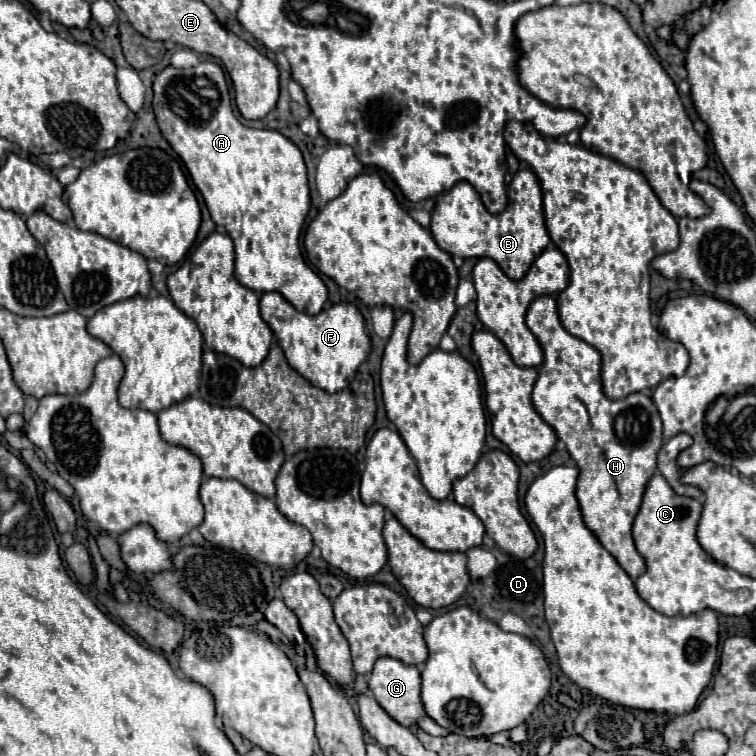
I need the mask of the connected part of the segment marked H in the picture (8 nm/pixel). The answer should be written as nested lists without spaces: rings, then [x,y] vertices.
[[[540,296],[530,304],[528,314],[526,314],[526,324],[532,330],[532,334],[538,338],[544,350],[544,364],[538,368],[540,376],[532,392],[534,408],[556,430],[558,438],[566,444],[570,456],[578,464],[580,476],[578,476],[578,486],[576,486],[576,498],[580,502],[584,522],[598,536],[602,546],[618,560],[618,564],[626,570],[626,574],[630,578],[638,578],[646,570],[646,562],[634,546],[632,522],[642,504],[642,478],[644,478],[644,490],[646,490],[648,480],[656,472],[656,456],[662,446],[660,414],[652,398],[642,392],[630,394],[628,398],[622,398],[622,400],[610,400],[604,394],[602,380],[600,380],[600,370],[602,370],[600,352],[594,346],[586,344],[584,340],[564,330],[558,316],[556,300],[552,296]]]

